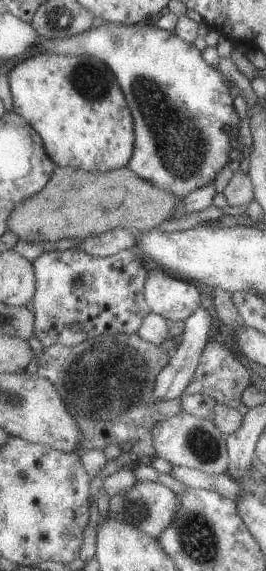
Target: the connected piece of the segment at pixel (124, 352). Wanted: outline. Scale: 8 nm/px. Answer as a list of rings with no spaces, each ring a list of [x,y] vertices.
[[[121,333],[116,335],[103,335],[87,339],[74,347],[65,345],[43,346],[43,350],[36,356],[38,359],[37,373],[57,385],[67,406],[78,419],[79,426],[84,432],[84,439],[80,445],[79,454],[93,448],[103,450],[109,444],[133,444],[137,440],[151,441],[152,428],[158,420],[166,419],[181,409],[179,399],[170,401],[159,400],[154,390],[158,382],[159,373],[169,364],[170,357],[161,351],[156,344],[143,340],[139,333]]]

